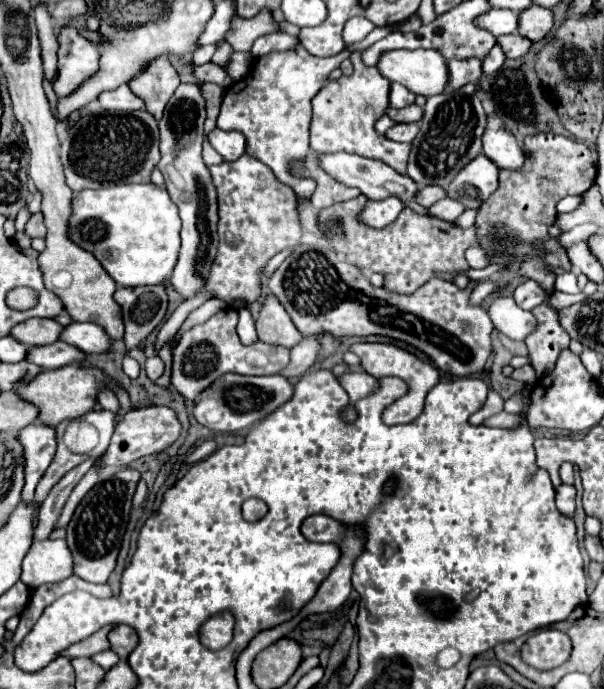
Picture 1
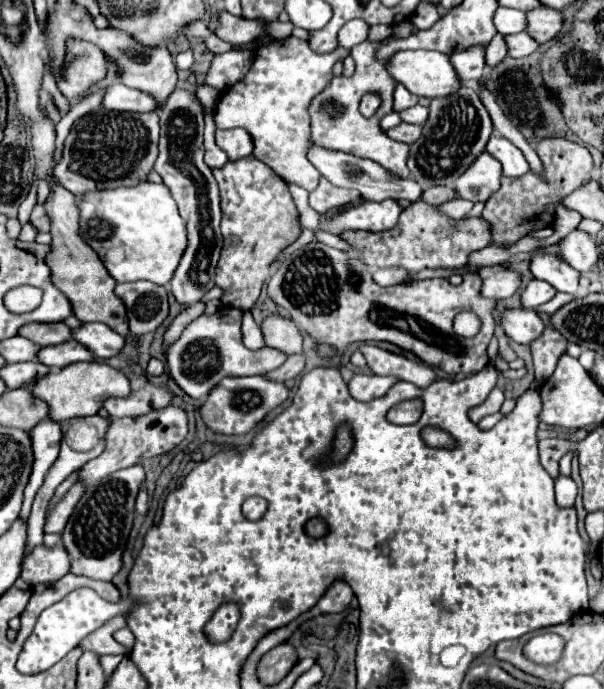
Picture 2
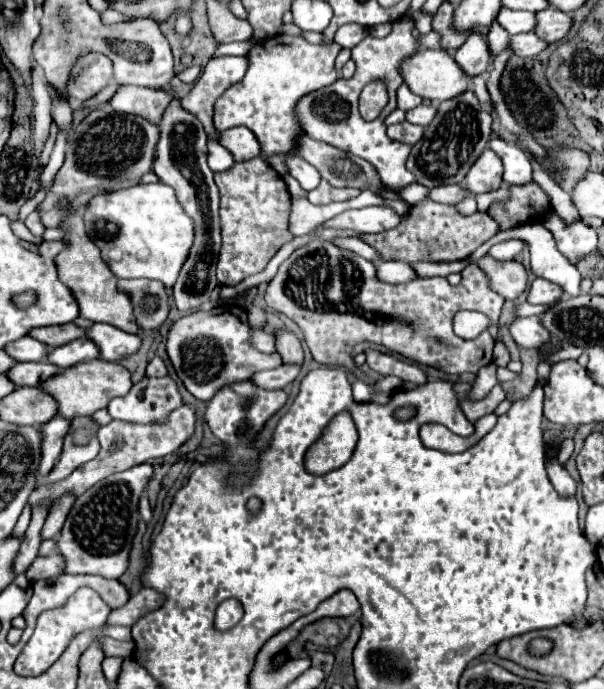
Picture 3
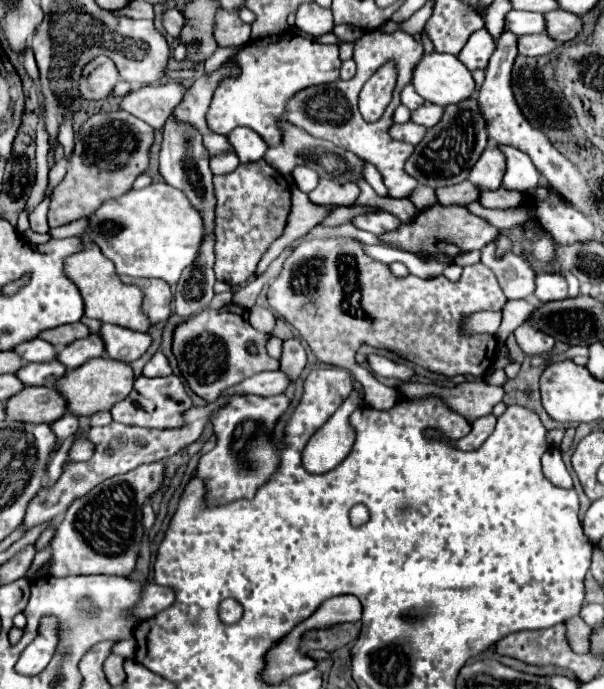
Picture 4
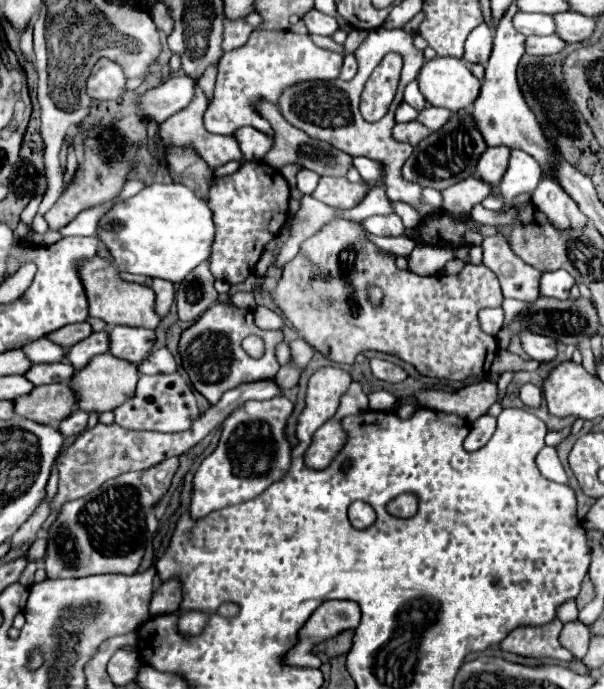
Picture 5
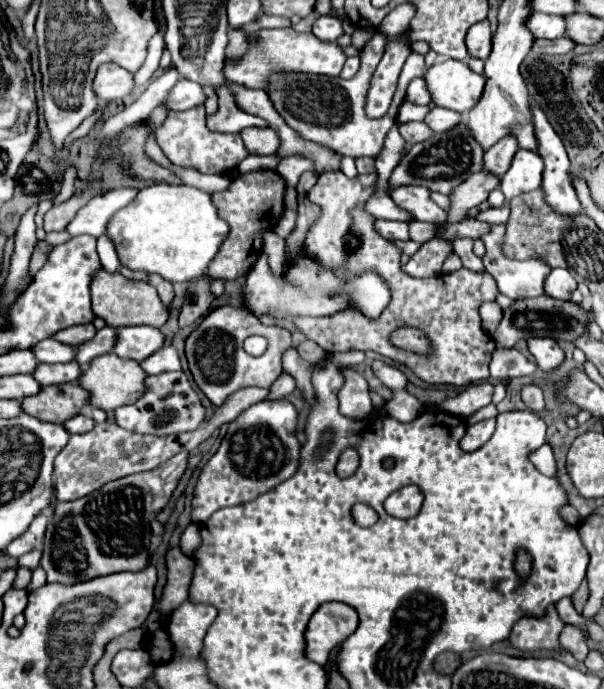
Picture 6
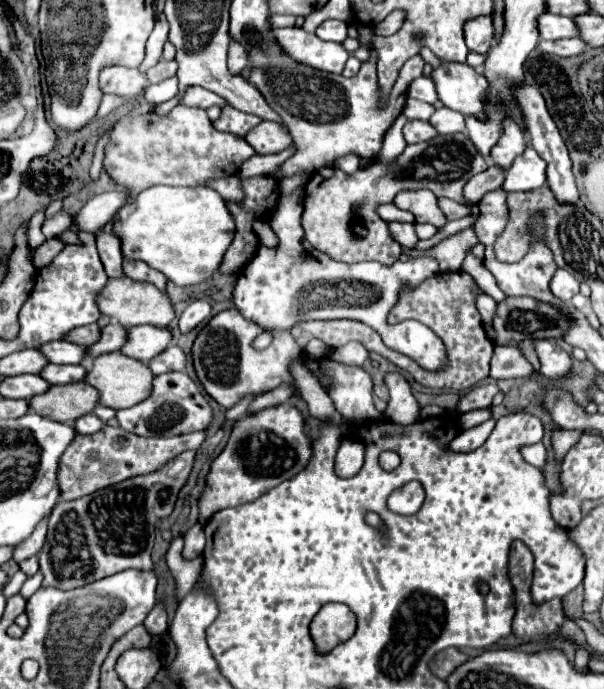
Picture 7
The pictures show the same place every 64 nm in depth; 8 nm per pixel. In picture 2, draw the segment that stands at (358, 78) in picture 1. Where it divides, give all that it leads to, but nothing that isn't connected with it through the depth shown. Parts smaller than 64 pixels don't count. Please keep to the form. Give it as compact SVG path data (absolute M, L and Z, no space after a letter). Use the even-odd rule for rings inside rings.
M362 42L358 46L354 46L350 50L350 56L356 62L356 72L352 78L340 76L340 78L332 78L330 84L310 102L310 118L312 118L312 144L320 144L322 148L332 148L332 150L340 150L340 152L348 152L360 158L370 158L378 164L382 164L386 170L390 170L392 174L406 178L408 176L408 152L410 146L390 140L378 126L380 118L392 112L392 92L394 92L394 78L386 72L386 62L376 62L374 60L374 52L376 52L378 44L372 42ZM368 92L380 92L380 108L376 112L376 116L366 118L360 114L360 100L364 94Z

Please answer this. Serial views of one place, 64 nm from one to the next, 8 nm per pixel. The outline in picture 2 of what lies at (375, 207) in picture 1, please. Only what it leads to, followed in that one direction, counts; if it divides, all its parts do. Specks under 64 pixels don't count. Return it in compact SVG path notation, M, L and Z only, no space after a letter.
M384 200L384 202L364 202L358 208L348 210L346 214L338 216L336 220L328 222L328 230L332 234L338 234L346 228L352 230L370 230L370 232L380 232L388 230L398 222L402 208L396 200Z

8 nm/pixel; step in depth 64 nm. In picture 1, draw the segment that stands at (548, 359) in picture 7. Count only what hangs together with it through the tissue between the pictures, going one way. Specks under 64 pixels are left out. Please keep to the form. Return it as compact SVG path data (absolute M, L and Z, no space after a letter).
M496 294L490 298L488 316L494 328L512 340L524 340L536 326L532 312L518 308L506 294Z

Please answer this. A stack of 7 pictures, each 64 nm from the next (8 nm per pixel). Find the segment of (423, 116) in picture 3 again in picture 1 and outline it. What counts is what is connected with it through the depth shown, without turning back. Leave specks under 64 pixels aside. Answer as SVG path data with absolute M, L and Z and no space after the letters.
M410 104L408 108L388 108L386 116L390 116L394 122L420 122L422 120L422 108L416 104Z

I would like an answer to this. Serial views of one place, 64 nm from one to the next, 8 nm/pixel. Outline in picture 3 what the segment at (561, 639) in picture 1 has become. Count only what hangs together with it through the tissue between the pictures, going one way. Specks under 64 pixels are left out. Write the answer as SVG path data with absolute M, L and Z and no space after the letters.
M536 638L530 643L529 651L535 656L544 656L550 652L552 645L552 642L545 638Z

